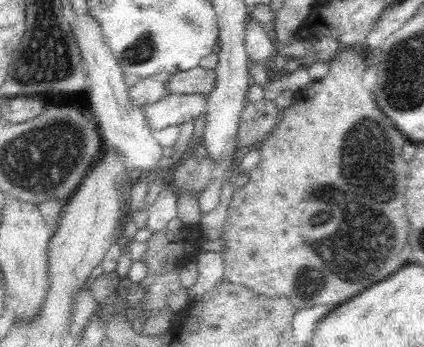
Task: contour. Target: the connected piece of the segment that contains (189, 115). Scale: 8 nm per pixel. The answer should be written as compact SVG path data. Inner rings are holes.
M185 94L162 97L155 104L143 106L147 123L152 130L165 129L171 125L181 125L187 121L199 123L207 112L208 95Z

